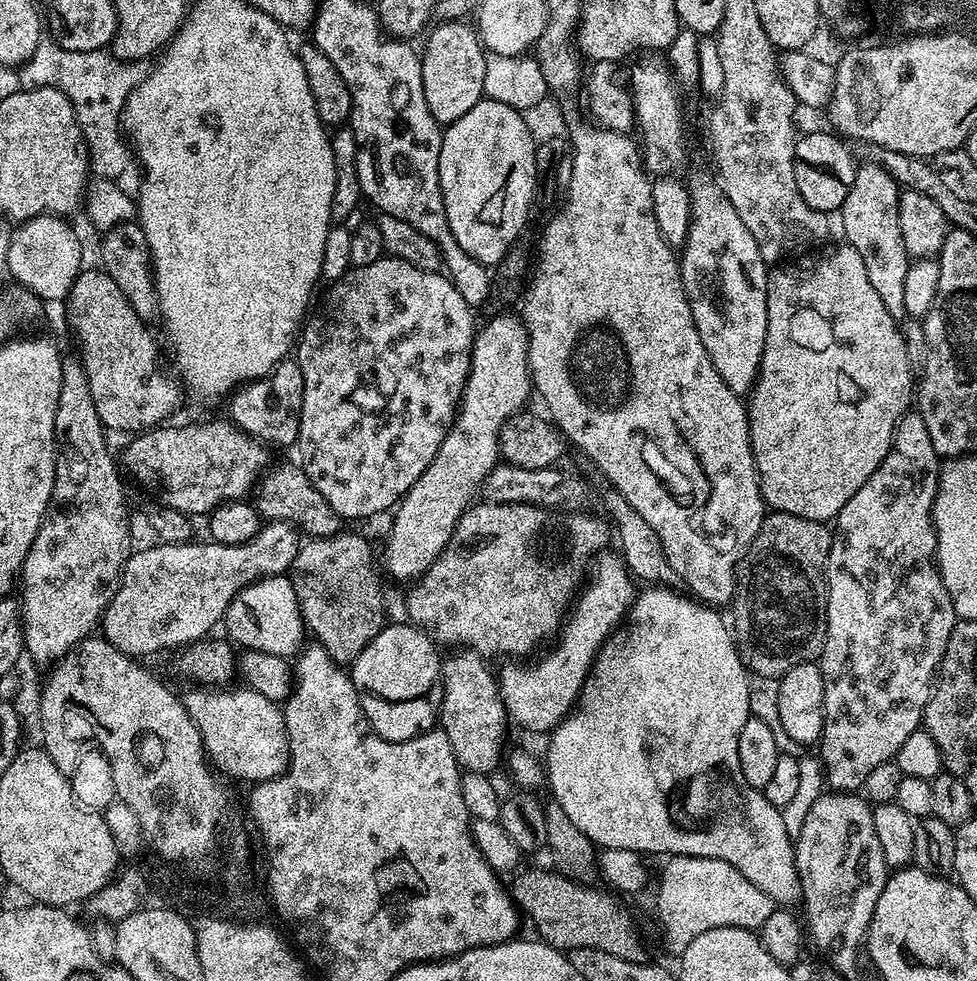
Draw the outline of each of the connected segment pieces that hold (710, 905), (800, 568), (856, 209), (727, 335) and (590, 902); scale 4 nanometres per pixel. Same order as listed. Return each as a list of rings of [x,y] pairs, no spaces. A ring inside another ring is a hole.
[[[672,856],[660,872],[656,908],[664,927],[664,944],[675,954],[682,954],[698,934],[715,928],[750,928],[758,930],[774,911],[774,902],[758,890],[741,872],[721,860],[701,856]]]
[[[775,510],[765,515],[760,532],[740,561],[736,574],[736,595],[730,605],[730,628],[734,633],[736,650],[749,673],[760,678],[779,678],[794,666],[819,661],[826,642],[826,573],[832,534],[833,529],[818,520],[798,518],[794,514]]]
[[[879,162],[861,163],[856,169],[856,177],[850,186],[850,194],[846,194],[846,202],[842,202],[838,219],[844,227],[843,239],[854,250],[866,265],[866,275],[870,278],[870,286],[878,298],[882,298],[882,306],[890,310],[897,320],[903,321],[906,316],[905,283],[910,257],[902,242],[902,222],[898,222],[901,187]]]
[[[700,176],[688,184],[692,199],[692,221],[688,237],[679,253],[680,273],[690,302],[698,338],[714,362],[714,370],[744,398],[752,391],[766,342],[766,298],[769,265],[758,254],[754,234],[746,230],[738,210],[724,197],[723,187],[715,179]]]
[[[526,868],[511,877],[510,895],[527,923],[529,920],[540,931],[538,936],[543,943],[561,950],[606,950],[606,954],[614,954],[614,958],[626,958],[626,962],[635,964],[645,963],[649,959],[644,936],[631,910],[619,904],[611,891],[599,892],[596,888],[586,888],[585,883],[563,876],[555,870],[543,872],[540,868]]]

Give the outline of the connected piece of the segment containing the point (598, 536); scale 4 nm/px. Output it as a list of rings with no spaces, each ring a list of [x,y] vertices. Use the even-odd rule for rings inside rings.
[[[480,502],[475,506],[469,507],[468,511],[464,513],[463,516],[460,517],[460,520],[456,523],[456,529],[454,530],[454,534],[450,538],[450,542],[447,546],[442,550],[442,554],[439,558],[431,564],[430,567],[424,572],[423,576],[420,577],[419,580],[415,581],[414,586],[409,587],[412,588],[408,592],[408,616],[407,619],[411,621],[411,623],[421,627],[425,632],[431,634],[441,645],[444,644],[456,644],[452,646],[459,646],[464,650],[471,650],[479,654],[479,656],[483,658],[490,658],[490,656],[508,656],[504,658],[528,658],[532,651],[535,650],[536,647],[539,646],[540,643],[543,642],[544,639],[549,636],[549,638],[555,637],[557,633],[561,631],[562,625],[566,619],[566,613],[569,611],[570,605],[575,601],[582,585],[586,580],[586,573],[589,571],[590,565],[595,561],[596,557],[601,555],[605,551],[604,548],[608,544],[608,536],[610,540],[610,528],[607,523],[604,524],[599,520],[596,516],[587,516],[587,511],[584,510],[552,510],[549,511],[547,508],[541,508],[534,504],[490,504],[487,502]]]

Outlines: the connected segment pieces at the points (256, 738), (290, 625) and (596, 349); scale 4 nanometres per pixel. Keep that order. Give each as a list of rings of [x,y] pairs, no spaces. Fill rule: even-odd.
[[[204,686],[193,687],[196,688],[193,692],[182,696],[184,709],[198,726],[204,743],[204,751],[217,773],[225,772],[226,775],[233,776],[236,780],[252,780],[251,782],[273,780],[288,768],[288,735],[281,705],[264,698],[252,688],[239,687],[233,687],[231,690],[209,690]]]
[[[287,575],[265,576],[263,580],[255,580],[242,589],[228,603],[222,624],[228,627],[227,635],[237,645],[240,643],[240,648],[244,650],[265,651],[266,654],[292,658],[305,643],[306,625],[300,613],[300,603],[294,594],[294,586]]]
[[[592,320],[592,324],[584,324],[584,328],[572,336],[572,344],[568,344],[568,360],[564,360],[564,372],[568,372],[568,388],[572,388],[592,412],[600,412],[600,416],[628,408],[632,396],[636,396],[632,352],[628,352],[628,344],[624,344],[624,336],[620,336],[620,328],[616,328],[612,320]]]

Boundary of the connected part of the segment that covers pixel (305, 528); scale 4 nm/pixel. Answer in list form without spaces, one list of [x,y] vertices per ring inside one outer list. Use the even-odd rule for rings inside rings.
[[[295,463],[292,464],[280,464],[276,469],[273,467],[259,481],[254,492],[256,511],[265,521],[285,520],[287,524],[292,525],[308,538],[321,540],[336,536],[342,530],[342,518],[334,510],[334,506],[330,506],[330,502],[326,502],[326,498],[322,498],[322,494],[318,494],[318,490],[314,490],[304,469]]]

